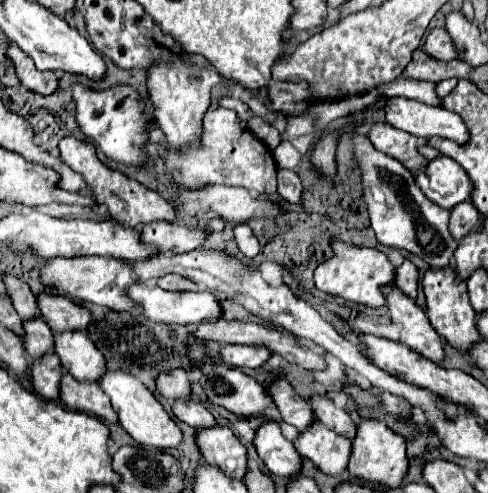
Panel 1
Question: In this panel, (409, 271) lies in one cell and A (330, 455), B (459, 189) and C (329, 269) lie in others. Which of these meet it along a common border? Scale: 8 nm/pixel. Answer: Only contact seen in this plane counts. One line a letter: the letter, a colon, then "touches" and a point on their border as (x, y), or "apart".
A: apart
B: apart
C: touches (395, 277)

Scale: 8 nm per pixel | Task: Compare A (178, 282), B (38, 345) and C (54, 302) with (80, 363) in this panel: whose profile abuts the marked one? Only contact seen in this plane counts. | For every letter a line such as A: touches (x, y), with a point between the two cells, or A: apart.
A: apart
B: touches (52, 343)
C: touches (70, 329)

